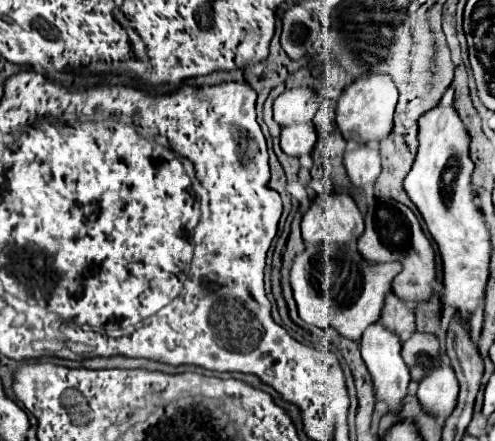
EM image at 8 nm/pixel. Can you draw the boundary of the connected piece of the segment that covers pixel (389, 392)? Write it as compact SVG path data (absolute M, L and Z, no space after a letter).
M381 322L379 324L371 324L369 328L365 328L361 340L359 340L359 348L361 348L361 356L373 376L373 386L375 386L375 396L385 402L391 410L399 410L401 408L401 400L407 394L407 384L409 384L409 368L401 358L401 338L395 336L393 332L389 332L389 328L385 328Z

